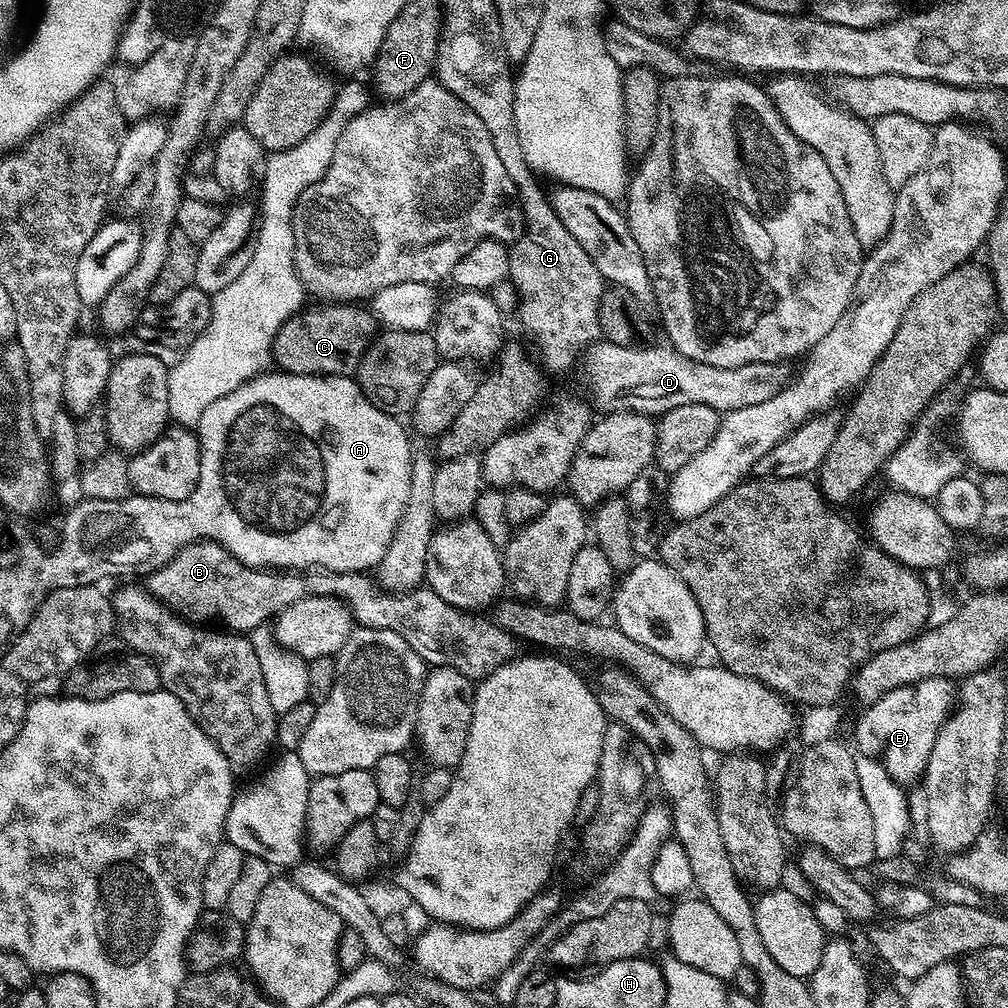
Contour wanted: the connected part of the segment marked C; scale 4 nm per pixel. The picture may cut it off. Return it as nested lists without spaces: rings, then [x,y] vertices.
[[[320,302],[317,303],[317,305],[317,308],[308,306],[297,312],[295,316],[288,319],[278,330],[278,334],[272,343],[272,360],[274,361],[275,367],[279,369],[279,371],[298,374],[299,376],[352,376],[360,367],[360,359],[364,356],[364,351],[369,348],[378,335],[378,321],[367,307],[357,306],[352,302]]]

